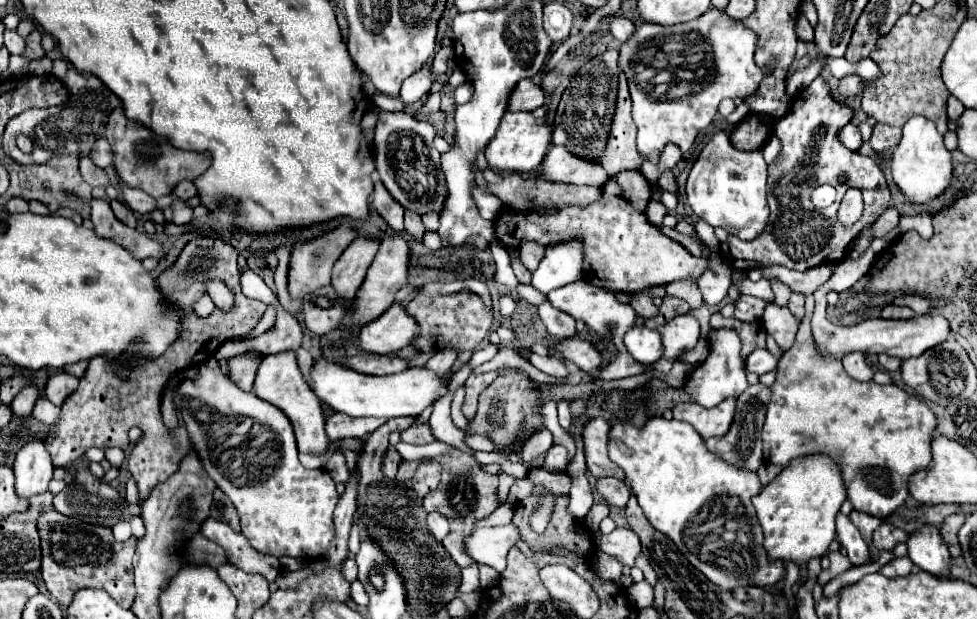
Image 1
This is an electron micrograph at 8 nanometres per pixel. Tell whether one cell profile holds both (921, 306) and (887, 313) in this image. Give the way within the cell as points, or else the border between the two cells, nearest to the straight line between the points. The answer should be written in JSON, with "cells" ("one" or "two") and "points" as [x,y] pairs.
{"cells":"two","points":[[891,303],[895,305],[906,305],[907,307],[913,309],[913,311],[916,314]]}

